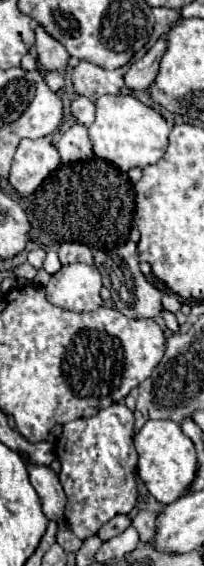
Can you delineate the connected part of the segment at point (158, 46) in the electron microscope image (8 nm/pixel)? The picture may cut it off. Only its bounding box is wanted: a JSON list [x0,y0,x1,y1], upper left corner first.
[124,36,166,90]

